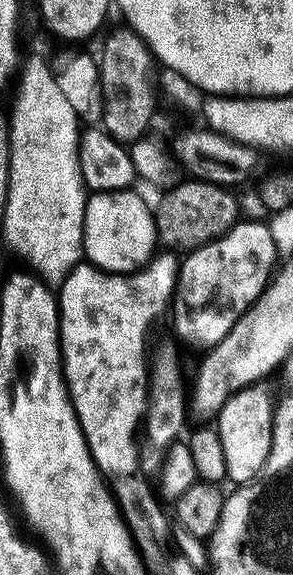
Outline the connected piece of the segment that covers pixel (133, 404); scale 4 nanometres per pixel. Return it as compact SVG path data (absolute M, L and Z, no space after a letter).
M159 253L149 265L139 269L137 272L131 273L129 277L120 274L106 273L106 271L99 270L97 266L91 264L79 264L74 267L74 271L70 273L66 281L62 283L60 293L57 295L60 337L62 339L62 373L66 380L66 389L69 390L74 410L78 413L78 423L86 437L90 454L94 457L94 462L98 465L103 475L123 473L128 468L136 465L136 459L134 459L134 433L136 433L137 430L139 433L140 423L143 421L148 387L148 345L146 346L146 329L149 328L150 321L153 320L154 314L160 313L165 306L167 309L168 303L171 301L174 293L174 284L178 281L178 268L180 265L179 259L175 257L173 253L162 253L166 254L160 255L161 253Z

